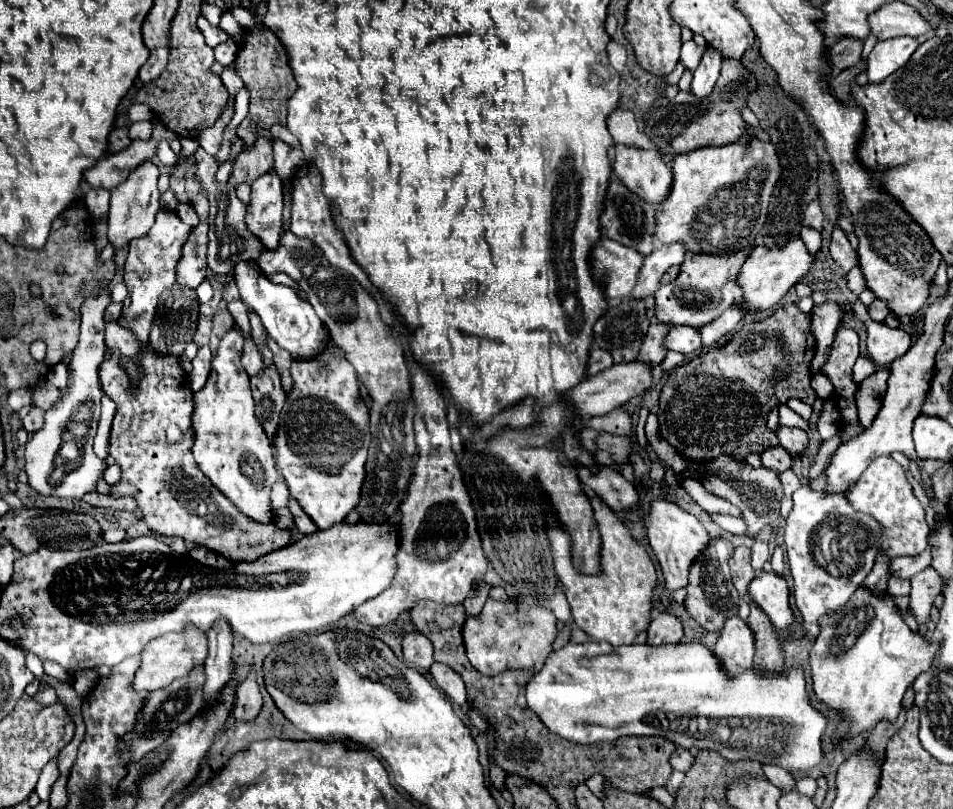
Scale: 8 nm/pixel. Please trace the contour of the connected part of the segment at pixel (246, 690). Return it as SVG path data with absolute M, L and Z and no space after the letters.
M249 669L249 675L237 687L233 715L235 719L253 719L259 713L259 709L261 709L261 693L257 685L257 675L255 669Z

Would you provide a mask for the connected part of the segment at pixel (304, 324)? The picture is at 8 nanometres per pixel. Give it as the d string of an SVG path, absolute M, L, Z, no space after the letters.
M239 261L239 265L233 269L233 277L241 293L241 301L259 313L267 335L277 341L279 347L287 349L293 359L313 359L325 349L329 333L323 321L319 321L317 313L311 309L311 303L301 299L295 289L271 283L263 273L259 273L255 261Z

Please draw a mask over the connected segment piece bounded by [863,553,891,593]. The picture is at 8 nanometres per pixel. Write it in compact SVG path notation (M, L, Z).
M883 553L877 555L877 561L873 565L873 571L863 581L863 585L867 585L869 591L873 591L873 593L885 593L887 579L889 579L889 569L887 569L889 563L891 563L889 557L883 557Z

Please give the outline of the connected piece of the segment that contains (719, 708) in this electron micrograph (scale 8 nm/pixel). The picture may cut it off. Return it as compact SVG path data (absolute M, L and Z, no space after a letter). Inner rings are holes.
M589 641L583 645L569 643L547 657L541 671L535 673L527 683L525 699L527 707L551 733L575 743L617 741L627 735L661 735L693 753L699 749L711 749L731 763L739 759L755 759L761 765L779 765L789 773L807 773L825 759L821 737L829 725L829 719L809 703L807 681L801 665L791 665L777 675L763 673L755 667L731 675L721 657L717 657L703 643L633 643L617 649L607 645L607 641ZM743 717L749 717L747 739L733 735L737 721L743 725Z

